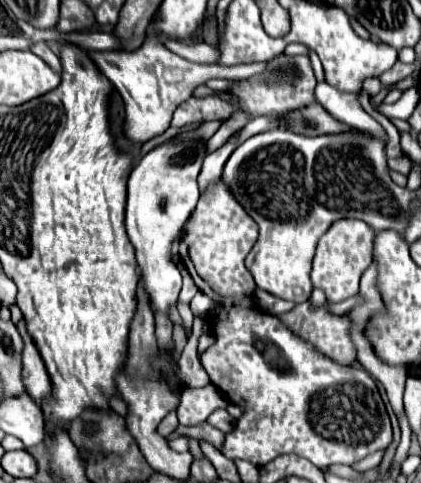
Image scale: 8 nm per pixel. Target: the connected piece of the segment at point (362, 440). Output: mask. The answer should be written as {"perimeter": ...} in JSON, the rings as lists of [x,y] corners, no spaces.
{"perimeter":[[[224,179],[216,181],[214,185],[208,185],[180,237],[180,257],[190,271],[196,287],[210,299],[222,301],[228,307],[226,323],[220,331],[216,331],[214,323],[210,321],[216,333],[216,343],[200,355],[202,367],[206,369],[212,385],[218,387],[226,397],[230,397],[232,403],[240,405],[244,411],[242,417],[234,423],[234,429],[226,433],[224,443],[220,447],[222,455],[230,461],[246,459],[256,467],[264,467],[278,455],[294,453],[298,457],[308,459],[316,467],[326,467],[334,463],[354,465],[370,453],[386,451],[392,443],[392,427],[376,381],[370,377],[370,373],[366,373],[358,365],[350,367],[336,363],[334,359],[314,349],[308,341],[298,337],[276,315],[262,313],[256,307],[256,283],[250,271],[244,267],[244,257],[250,253],[256,241],[256,221],[248,217],[242,205],[238,205],[238,199],[232,197],[232,189],[224,183]]]}

